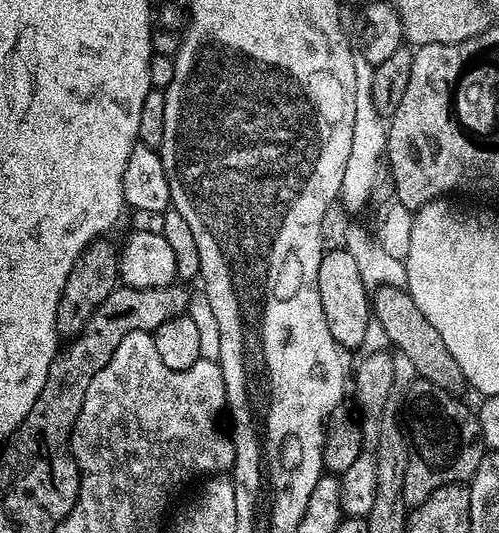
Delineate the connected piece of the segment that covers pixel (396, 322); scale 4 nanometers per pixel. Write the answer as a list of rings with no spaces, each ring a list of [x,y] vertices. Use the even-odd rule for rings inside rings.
[[[379,286],[373,294],[371,305],[374,319],[377,324],[383,327],[383,332],[395,344],[400,344],[402,355],[411,360],[416,373],[422,377],[426,383],[443,388],[452,394],[459,394],[465,388],[463,371],[459,369],[459,363],[449,354],[441,334],[421,314],[421,310],[416,307],[411,295],[402,288],[389,286]]]

